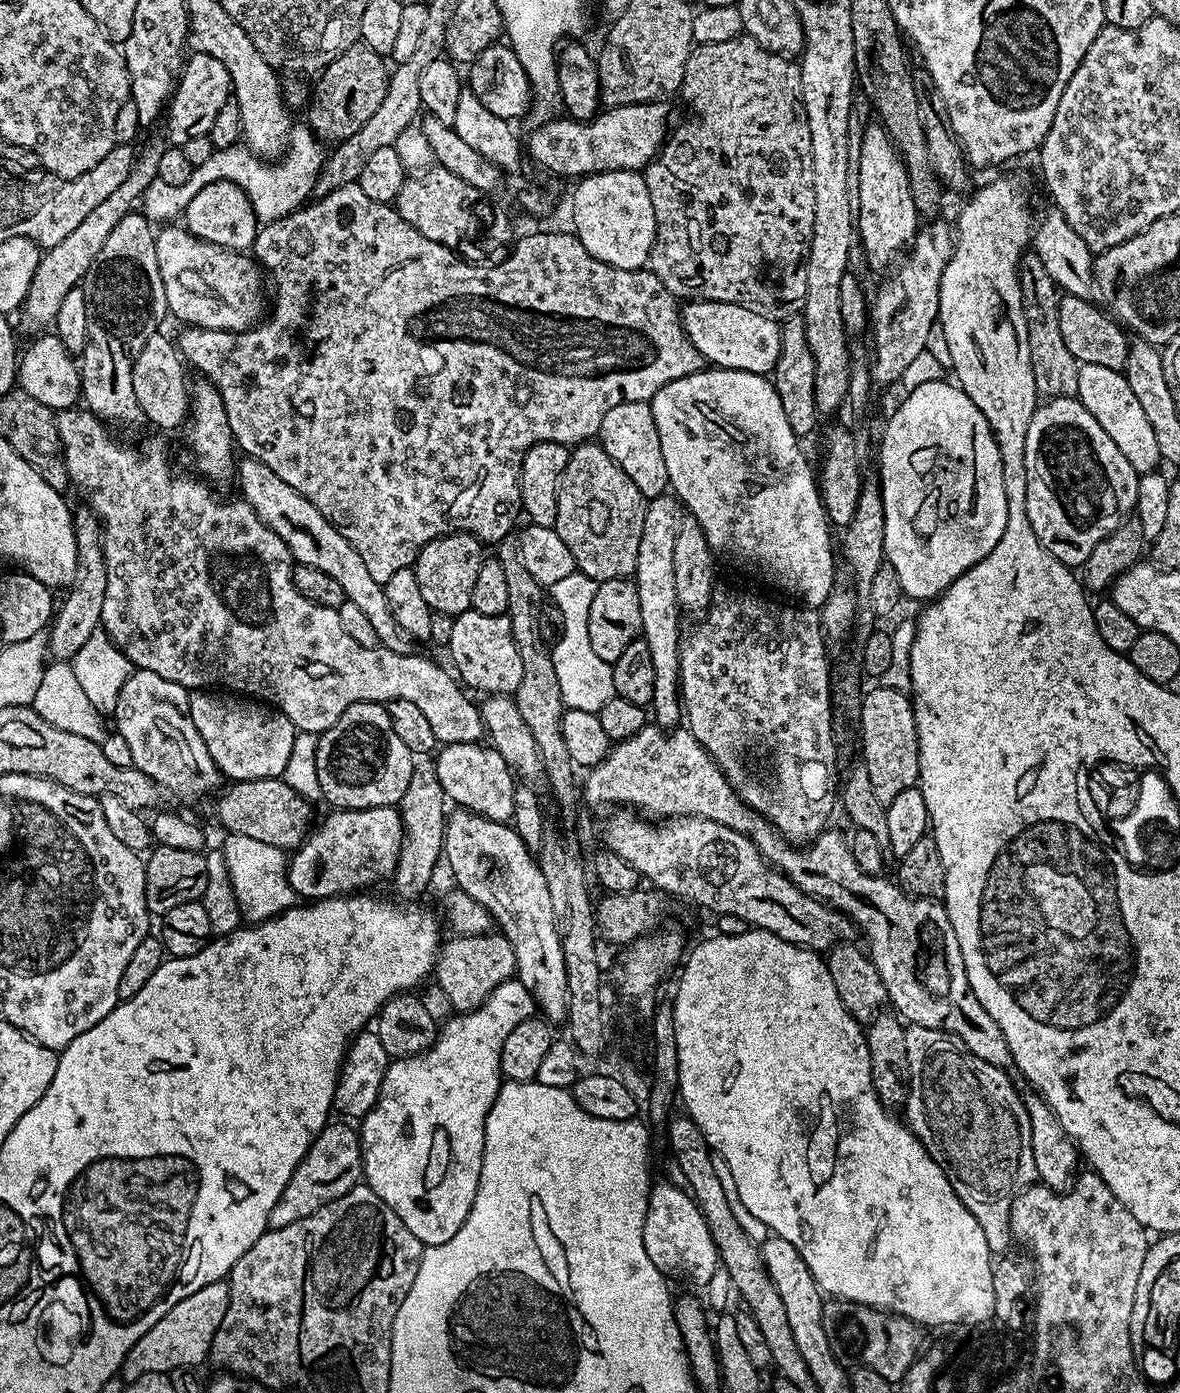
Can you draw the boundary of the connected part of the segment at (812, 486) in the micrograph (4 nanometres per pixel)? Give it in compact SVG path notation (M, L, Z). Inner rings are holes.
M712 366L662 386L650 403L671 491L687 511L692 511L691 519L702 526L713 553L721 552L761 572L774 587L792 596L804 596L807 607L823 608L836 572L832 565L833 529L820 499L814 468L812 472L800 449L801 441L790 430L775 383L767 375Z

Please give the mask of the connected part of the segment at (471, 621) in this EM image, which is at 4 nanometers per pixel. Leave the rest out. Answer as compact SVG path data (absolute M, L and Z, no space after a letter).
M471 610L463 612L452 621L446 652L452 655L451 667L455 675L469 689L477 688L493 696L512 696L518 690L518 682L522 682L522 658L518 658L518 646L514 646L507 614L491 616Z

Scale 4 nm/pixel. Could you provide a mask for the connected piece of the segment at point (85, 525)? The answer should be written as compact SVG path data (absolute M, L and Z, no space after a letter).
M81 506L75 509L72 517L74 526L74 538L76 539L76 553L78 554L78 566L76 567L76 578L74 583L67 589L64 601L59 601L55 609L54 617L47 629L48 651L51 659L56 662L71 661L78 650L85 645L86 640L90 638L101 627L100 619L102 618L102 602L106 598L106 562L104 561L104 534L100 527L100 518L87 506Z

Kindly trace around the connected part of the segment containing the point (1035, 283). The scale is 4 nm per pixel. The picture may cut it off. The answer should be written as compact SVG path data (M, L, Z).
M1035 250L1025 251L1016 273L1022 290L1022 310L1026 314L1026 334L1030 342L1030 366L1034 370L1037 393L1044 398L1076 396L1081 364L1074 358L1074 354L1070 354L1062 338L1062 329L1058 326L1061 293L1054 278L1046 274L1046 266L1042 266L1042 258L1038 258Z

